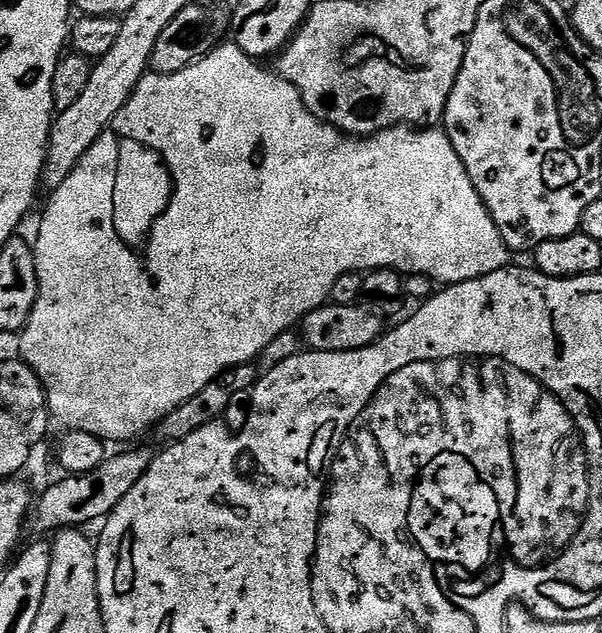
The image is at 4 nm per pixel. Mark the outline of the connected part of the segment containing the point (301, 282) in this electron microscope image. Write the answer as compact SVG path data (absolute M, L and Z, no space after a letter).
M224 41L178 73L170 73L169 75L144 74L138 81L134 93L126 101L124 108L116 114L114 121L100 134L98 141L94 141L92 148L78 161L78 165L70 173L70 177L66 177L66 181L62 181L62 185L58 185L58 189L47 196L49 199L48 204L44 207L44 216L40 219L40 232L37 233L36 239L34 238L36 300L28 323L23 331L19 332L18 339L20 339L21 351L19 354L22 356L23 362L27 363L39 377L40 384L44 387L44 395L48 399L49 416L54 420L55 426L56 423L60 426L60 429L90 433L99 439L111 441L111 439L132 439L135 435L142 434L147 427L155 428L160 420L165 419L174 409L178 409L178 405L182 405L182 401L190 401L190 397L194 397L194 393L206 389L206 385L210 385L210 381L217 379L224 371L243 363L252 363L255 360L255 355L262 354L283 331L290 330L295 323L297 326L314 309L325 306L334 289L334 281L338 281L338 277L343 275L367 273L379 271L382 267L391 267L392 270L407 273L409 276L411 276L410 274L429 275L430 278L437 279L437 284L447 285L477 279L486 273L494 273L498 269L509 266L510 249L505 245L502 233L486 209L482 197L474 189L447 131L443 129L417 129L412 125L401 125L388 127L376 135L367 137L356 138L342 134L338 128L333 127L330 123L323 123L321 119L314 117L314 113L310 113L310 109L306 109L298 89L294 85L290 85L290 81L286 81L275 70L267 71L266 68L259 67L256 63L259 62L244 52L241 47L237 47L235 42Z

